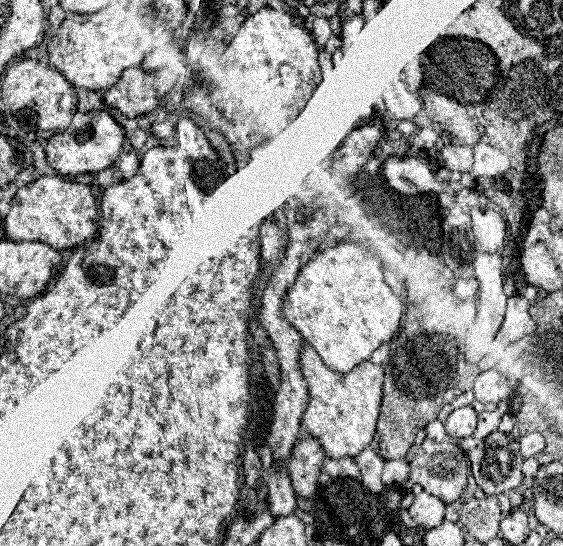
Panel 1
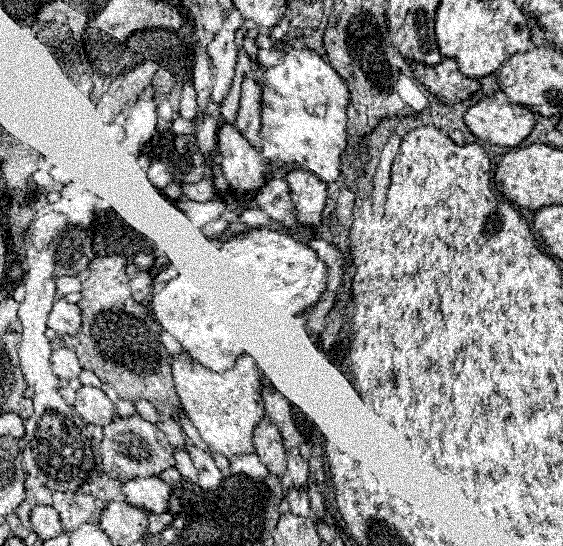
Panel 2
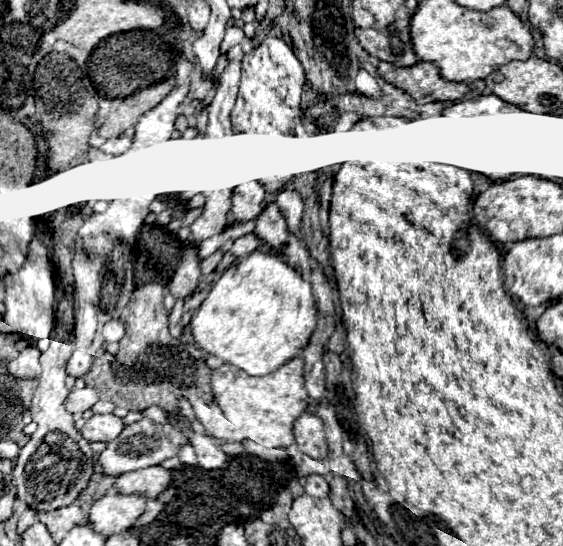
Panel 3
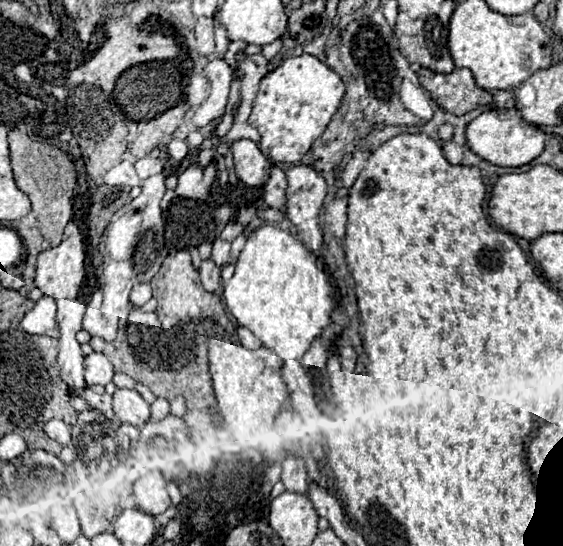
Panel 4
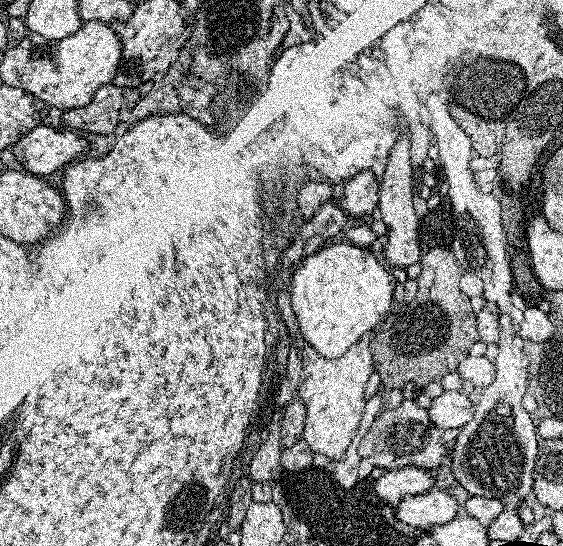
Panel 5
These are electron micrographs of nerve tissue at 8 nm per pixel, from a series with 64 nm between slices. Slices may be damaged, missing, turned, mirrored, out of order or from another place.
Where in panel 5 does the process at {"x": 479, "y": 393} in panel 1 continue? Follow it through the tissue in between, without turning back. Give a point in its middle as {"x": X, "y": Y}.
{"x": 476, "y": 369}

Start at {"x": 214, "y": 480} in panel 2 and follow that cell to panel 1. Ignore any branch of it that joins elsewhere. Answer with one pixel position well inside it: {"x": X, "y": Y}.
{"x": 371, "y": 466}

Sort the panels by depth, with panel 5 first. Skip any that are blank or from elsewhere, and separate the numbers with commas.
5, 3, 2, 4, 1

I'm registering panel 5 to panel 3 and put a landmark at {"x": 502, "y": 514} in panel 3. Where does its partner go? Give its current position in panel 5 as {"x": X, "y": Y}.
{"x": 117, "y": 485}

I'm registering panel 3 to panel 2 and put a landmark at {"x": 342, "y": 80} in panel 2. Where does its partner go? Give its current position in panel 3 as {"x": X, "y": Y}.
{"x": 305, "y": 68}

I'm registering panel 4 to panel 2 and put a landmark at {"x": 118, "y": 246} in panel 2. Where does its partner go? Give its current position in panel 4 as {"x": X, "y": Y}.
{"x": 184, "y": 239}

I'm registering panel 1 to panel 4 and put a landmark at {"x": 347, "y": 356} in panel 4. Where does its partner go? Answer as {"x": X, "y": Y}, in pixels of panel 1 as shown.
{"x": 271, "y": 359}

